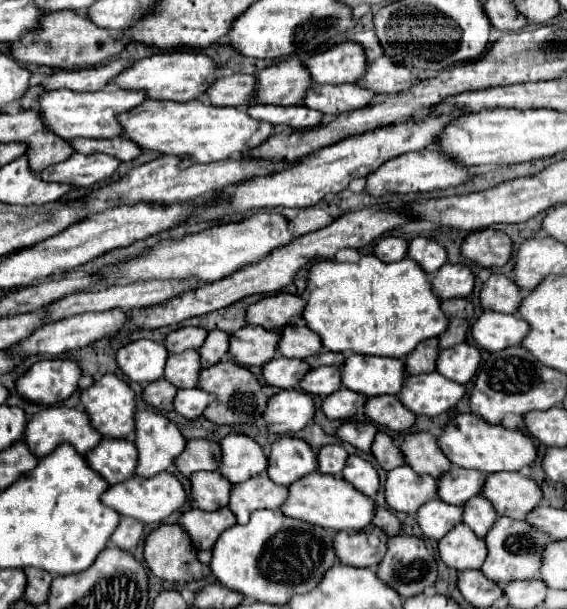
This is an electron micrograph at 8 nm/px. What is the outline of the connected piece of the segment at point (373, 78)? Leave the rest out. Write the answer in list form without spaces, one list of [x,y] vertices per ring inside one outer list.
[[[383,55],[367,67],[363,79],[359,79],[357,85],[373,93],[399,93],[409,89],[415,79],[417,77],[407,67],[395,65],[387,55]]]

